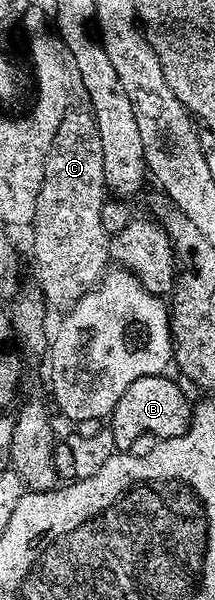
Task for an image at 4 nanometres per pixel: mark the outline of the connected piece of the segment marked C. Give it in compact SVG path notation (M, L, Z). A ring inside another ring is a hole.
M68 110L52 139L52 148L45 159L44 173L31 224L33 251L40 267L38 286L50 302L73 303L96 285L107 269L107 261L110 262L111 259L111 237L107 233L109 229L104 219L108 187L103 171L103 145L97 122L88 110Z

